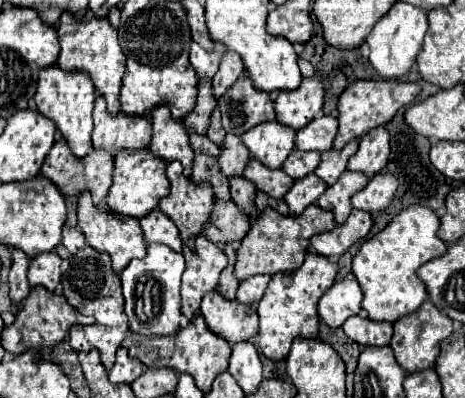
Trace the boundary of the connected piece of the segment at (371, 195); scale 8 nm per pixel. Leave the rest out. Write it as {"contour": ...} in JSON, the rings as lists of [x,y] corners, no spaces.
{"contour":[[[379,171],[379,175],[373,175],[369,179],[369,183],[363,187],[363,191],[357,191],[351,199],[355,209],[363,209],[363,211],[377,211],[377,209],[385,209],[393,195],[397,191],[397,179],[387,171]]]}

